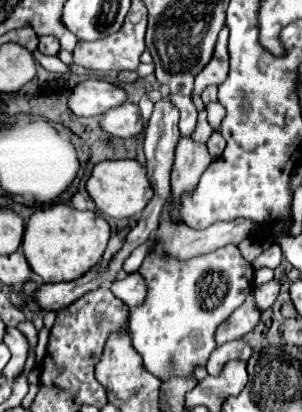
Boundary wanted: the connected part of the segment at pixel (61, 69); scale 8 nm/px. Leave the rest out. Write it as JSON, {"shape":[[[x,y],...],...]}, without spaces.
{"shape":[[[38,50],[34,52],[34,56],[36,56],[36,60],[38,60],[46,70],[50,70],[50,72],[58,72],[58,74],[70,72],[70,68],[68,68],[58,56],[44,56],[44,54],[40,54]]]}

